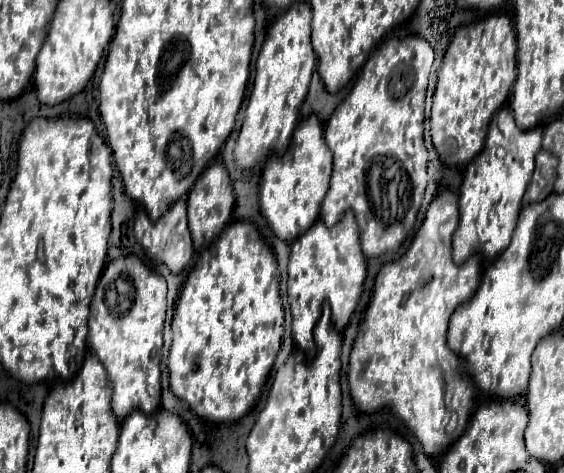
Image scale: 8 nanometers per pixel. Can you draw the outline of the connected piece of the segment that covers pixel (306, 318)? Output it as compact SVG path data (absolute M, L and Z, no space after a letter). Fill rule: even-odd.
M347 210L335 226L325 226L317 220L305 234L295 238L291 244L289 266L287 266L287 294L293 314L293 340L305 352L311 352L313 328L321 316L321 304L327 300L331 306L331 318L337 330L343 330L357 306L367 274L365 256L361 252L361 238L355 216Z

